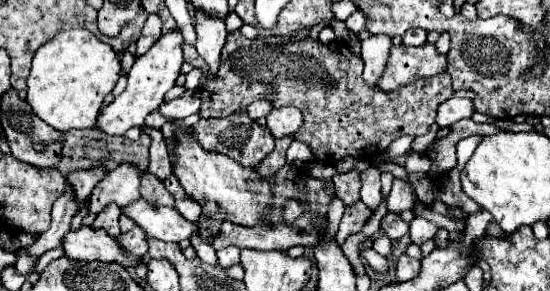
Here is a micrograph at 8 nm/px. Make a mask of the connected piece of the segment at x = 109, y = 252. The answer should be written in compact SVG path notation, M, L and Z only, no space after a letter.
M81 227L77 231L69 231L63 239L65 255L81 261L103 261L117 263L125 269L133 269L139 263L145 263L141 257L131 257L119 247L117 239L109 237L105 231L95 231L93 227Z

